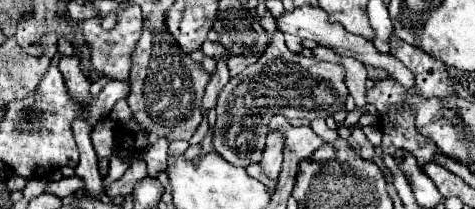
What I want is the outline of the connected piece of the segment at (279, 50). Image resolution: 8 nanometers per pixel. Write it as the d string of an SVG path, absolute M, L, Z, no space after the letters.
M278 30L257 63L231 77L231 81L219 93L213 149L225 161L237 167L261 163L271 117L285 115L303 117L309 121L327 119L337 109L341 109L345 101L347 97L343 97L343 67L319 61L315 57L291 53L285 45L284 34Z

